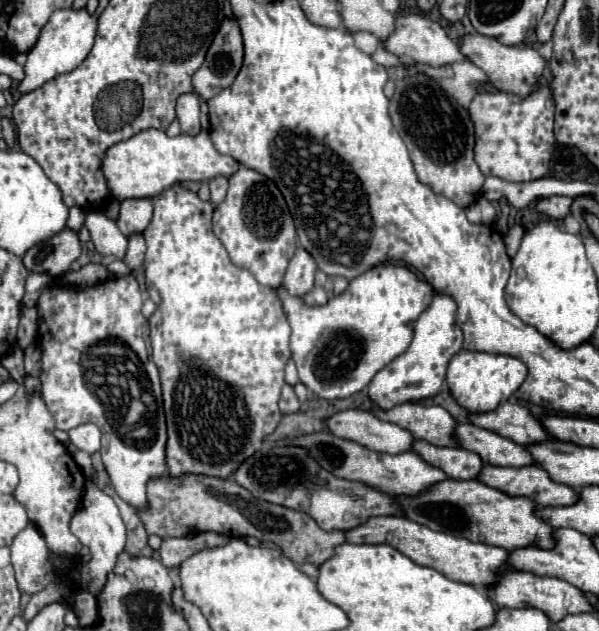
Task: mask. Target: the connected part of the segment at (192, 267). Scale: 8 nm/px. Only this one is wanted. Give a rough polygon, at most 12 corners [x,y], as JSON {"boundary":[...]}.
{"boundary":[[152,197],[168,475],[228,479],[282,419],[290,325],[212,203]]}

